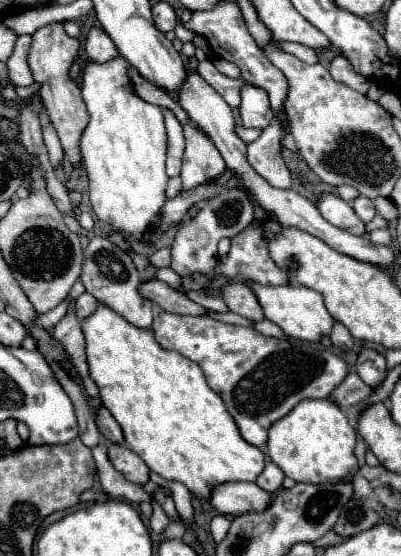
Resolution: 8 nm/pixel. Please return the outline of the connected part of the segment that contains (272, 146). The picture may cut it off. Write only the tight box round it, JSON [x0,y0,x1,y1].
[247,118,293,188]

